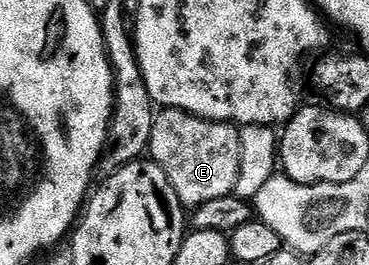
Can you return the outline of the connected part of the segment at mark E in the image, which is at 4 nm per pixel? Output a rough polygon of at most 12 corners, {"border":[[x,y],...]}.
{"border":[[155,112],[149,160],[183,206],[231,196],[242,134]]}

